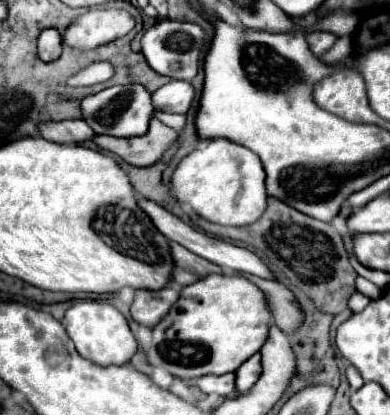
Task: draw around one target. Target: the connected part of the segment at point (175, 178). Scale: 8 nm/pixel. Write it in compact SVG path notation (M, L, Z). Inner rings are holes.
M224 138L200 142L194 152L178 162L170 176L170 192L178 204L190 204L192 210L214 224L246 226L254 224L266 210L264 168L260 158Z

